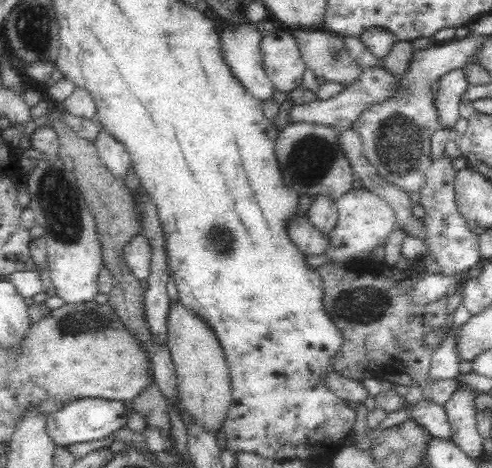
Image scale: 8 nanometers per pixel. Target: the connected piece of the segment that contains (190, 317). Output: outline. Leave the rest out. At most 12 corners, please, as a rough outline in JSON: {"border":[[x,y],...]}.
{"border":[[169,302],[169,354],[182,414],[216,433],[231,377],[213,329]]}

